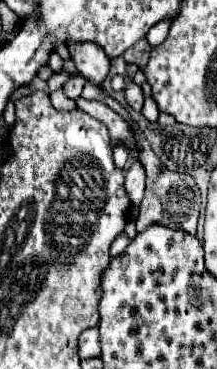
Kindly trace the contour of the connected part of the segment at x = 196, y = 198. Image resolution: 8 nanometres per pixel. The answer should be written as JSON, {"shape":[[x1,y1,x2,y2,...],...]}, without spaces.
{"shape":[[85,80,85,98,87,100,99,100,103,104,107,104,111,110,115,110,129,126,131,126,131,132,135,136,135,146,137,146,137,152,139,152,139,158,147,170,147,188,145,188,145,196,141,200,141,206,139,206,139,218,137,218,137,232,145,230,149,224,153,222,163,222,171,228,179,228,179,230,185,230,185,232,191,232,195,234,197,230,197,218,199,218,199,208,201,208,201,192,193,180,191,174,183,174,183,172,171,172,167,170,159,158,153,154,151,146,147,144,145,136,141,134,141,128,139,124,131,118,131,114,111,96,105,96,105,90,89,80]]}

